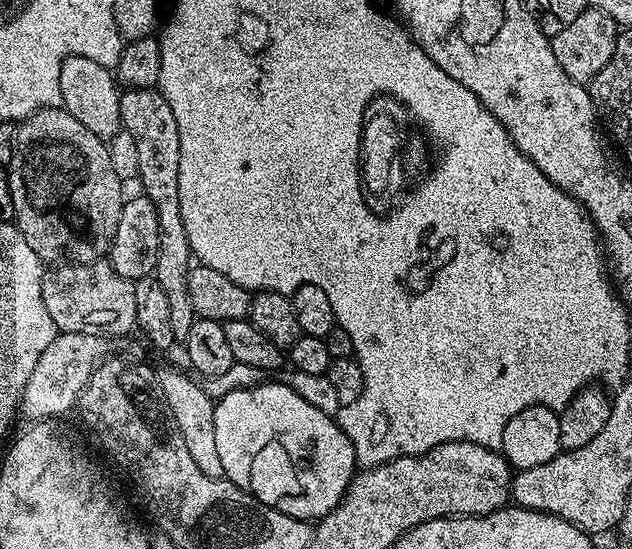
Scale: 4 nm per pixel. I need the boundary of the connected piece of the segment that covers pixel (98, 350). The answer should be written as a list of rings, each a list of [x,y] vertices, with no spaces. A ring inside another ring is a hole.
[[[58,332],[32,369],[21,394],[20,418],[27,423],[44,422],[78,404],[82,390],[100,359],[108,356],[109,343],[102,334]]]

